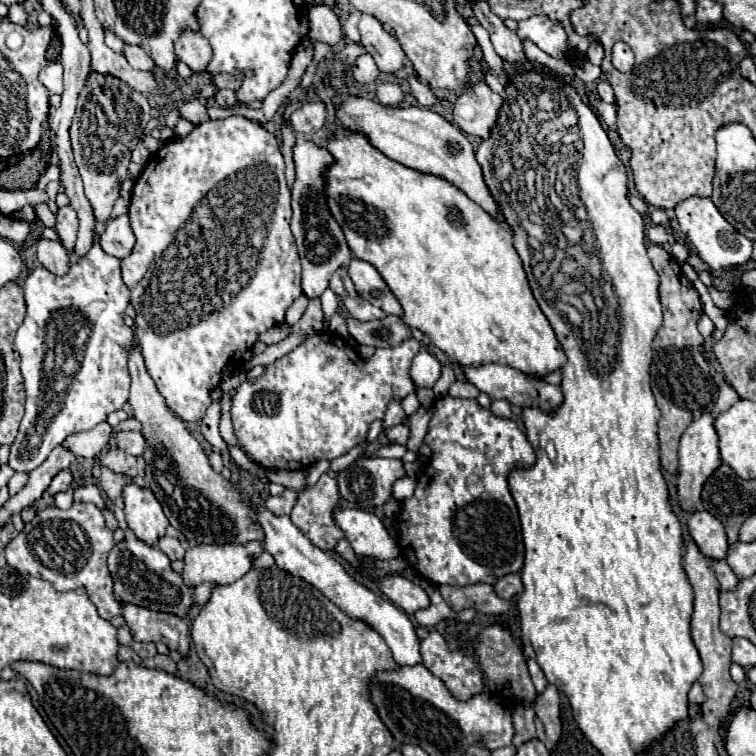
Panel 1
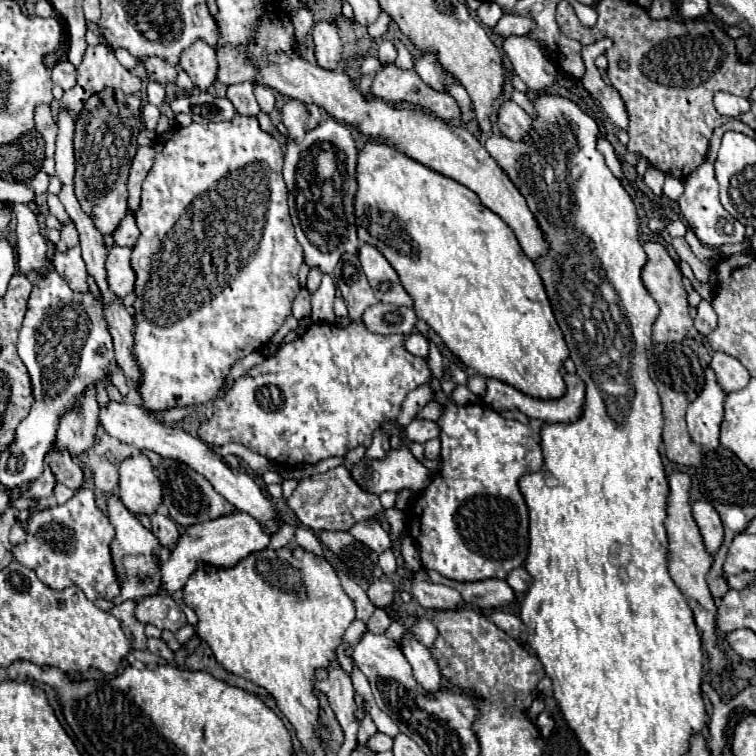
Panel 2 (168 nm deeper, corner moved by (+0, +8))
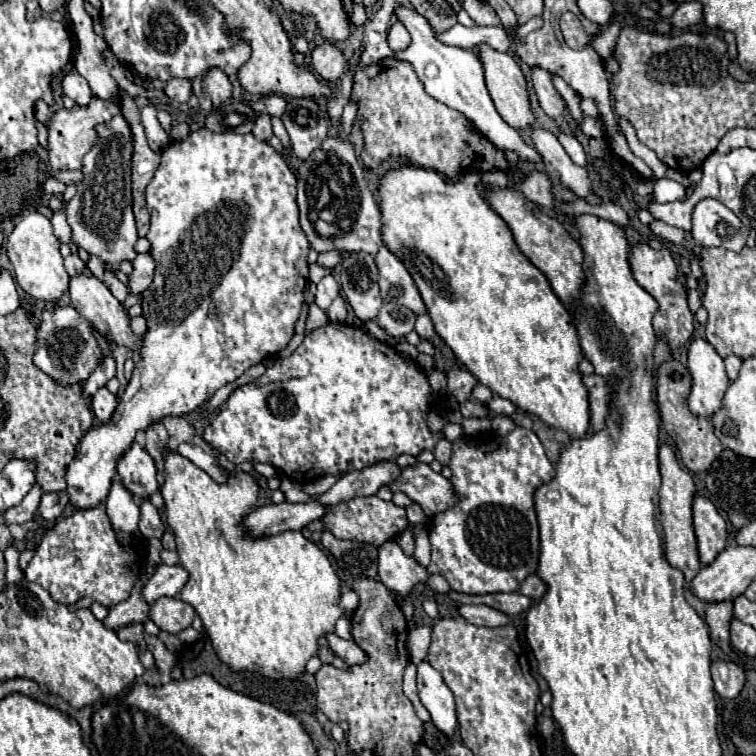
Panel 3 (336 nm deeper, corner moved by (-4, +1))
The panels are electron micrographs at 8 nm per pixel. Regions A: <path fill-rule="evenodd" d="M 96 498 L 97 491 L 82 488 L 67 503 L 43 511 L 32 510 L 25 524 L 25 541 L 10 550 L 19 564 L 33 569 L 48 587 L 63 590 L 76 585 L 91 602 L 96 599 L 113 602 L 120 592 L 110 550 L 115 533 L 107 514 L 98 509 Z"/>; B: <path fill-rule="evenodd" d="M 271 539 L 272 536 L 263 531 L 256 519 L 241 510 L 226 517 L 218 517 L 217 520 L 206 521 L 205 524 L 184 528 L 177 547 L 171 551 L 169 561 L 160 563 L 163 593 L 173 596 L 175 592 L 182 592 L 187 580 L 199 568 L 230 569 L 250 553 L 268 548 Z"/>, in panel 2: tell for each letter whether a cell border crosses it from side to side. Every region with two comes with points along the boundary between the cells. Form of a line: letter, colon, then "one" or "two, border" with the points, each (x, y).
A: one
B: one

